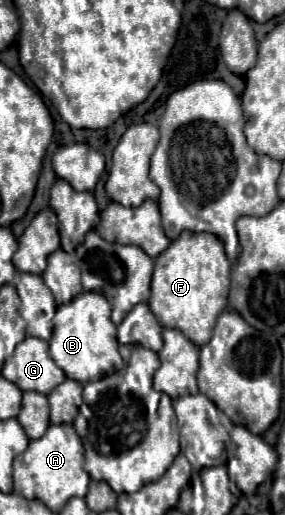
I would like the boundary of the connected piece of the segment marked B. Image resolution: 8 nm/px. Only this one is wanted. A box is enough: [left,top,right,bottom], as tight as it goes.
[50,293,124,385]

